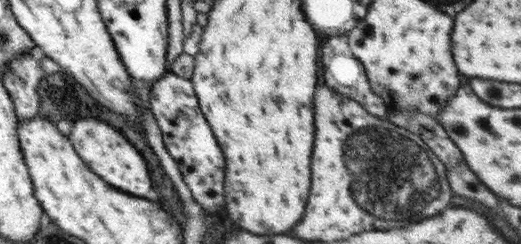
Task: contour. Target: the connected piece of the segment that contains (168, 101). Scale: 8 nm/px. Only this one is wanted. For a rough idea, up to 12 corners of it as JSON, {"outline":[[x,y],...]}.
{"outline":[[167,73],[150,107],[193,200],[224,207],[224,155],[192,79]]}

